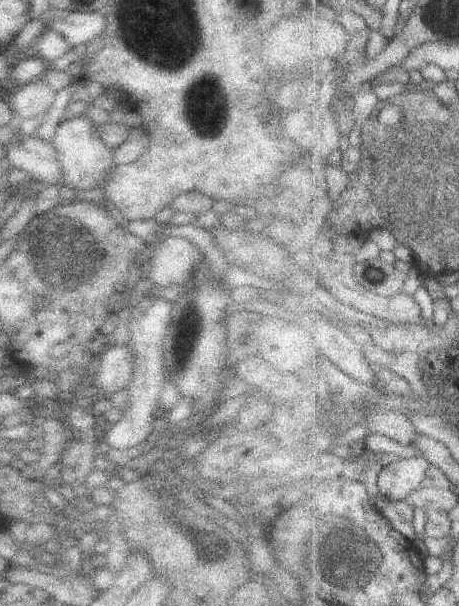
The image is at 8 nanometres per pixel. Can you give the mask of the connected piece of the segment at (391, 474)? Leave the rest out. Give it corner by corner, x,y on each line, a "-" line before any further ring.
412,452
407,457
400,457
396,462
388,464
380,473
380,479
378,481
380,495
388,501
387,503
408,500
409,495
422,487
426,481
431,465
432,463
428,458
416,452

